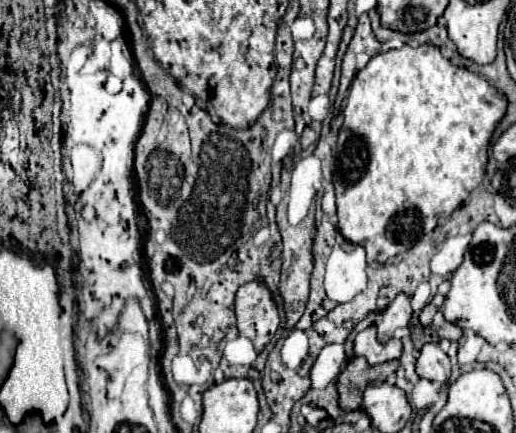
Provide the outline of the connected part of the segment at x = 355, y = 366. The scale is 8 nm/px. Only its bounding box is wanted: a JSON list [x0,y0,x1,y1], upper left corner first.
[337,357,399,411]

